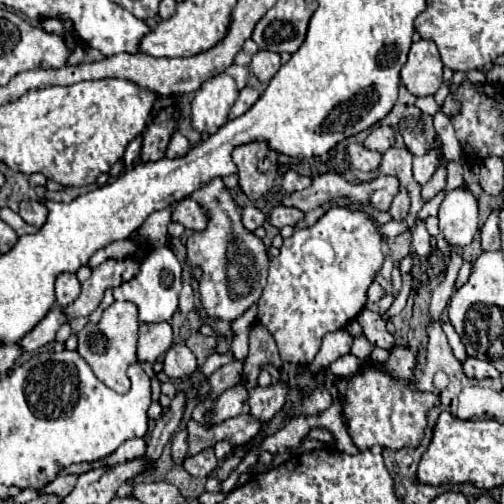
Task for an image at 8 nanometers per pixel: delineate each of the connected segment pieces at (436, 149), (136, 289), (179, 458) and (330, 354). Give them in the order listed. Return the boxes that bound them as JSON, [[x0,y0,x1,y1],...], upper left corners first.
[[414,137,442,185],[114,245,182,323],[172,429,188,465],[308,331,352,375]]

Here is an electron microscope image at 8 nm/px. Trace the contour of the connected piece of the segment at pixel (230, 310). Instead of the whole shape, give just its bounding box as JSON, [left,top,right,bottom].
[188,177,268,321]

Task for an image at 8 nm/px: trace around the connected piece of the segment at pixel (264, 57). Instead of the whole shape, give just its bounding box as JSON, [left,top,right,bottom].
[250,51,280,83]

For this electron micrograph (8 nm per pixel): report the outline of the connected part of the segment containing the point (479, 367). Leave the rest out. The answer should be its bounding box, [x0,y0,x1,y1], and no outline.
[464,357,500,379]

